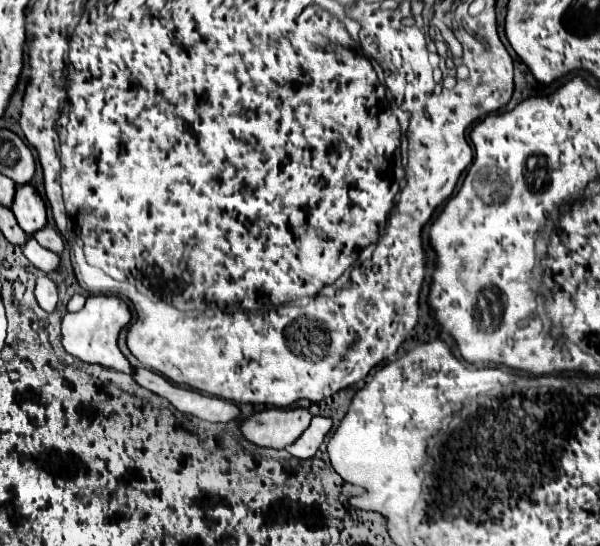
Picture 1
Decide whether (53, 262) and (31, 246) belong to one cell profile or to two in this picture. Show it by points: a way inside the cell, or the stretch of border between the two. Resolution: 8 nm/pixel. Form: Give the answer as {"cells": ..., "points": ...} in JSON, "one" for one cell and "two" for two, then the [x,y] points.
{"cells":"one","points":[[42,254]]}

